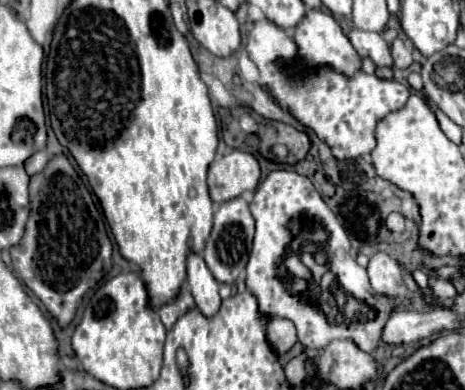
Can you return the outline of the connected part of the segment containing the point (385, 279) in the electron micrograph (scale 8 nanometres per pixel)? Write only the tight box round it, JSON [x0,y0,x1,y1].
[367,253,405,297]

